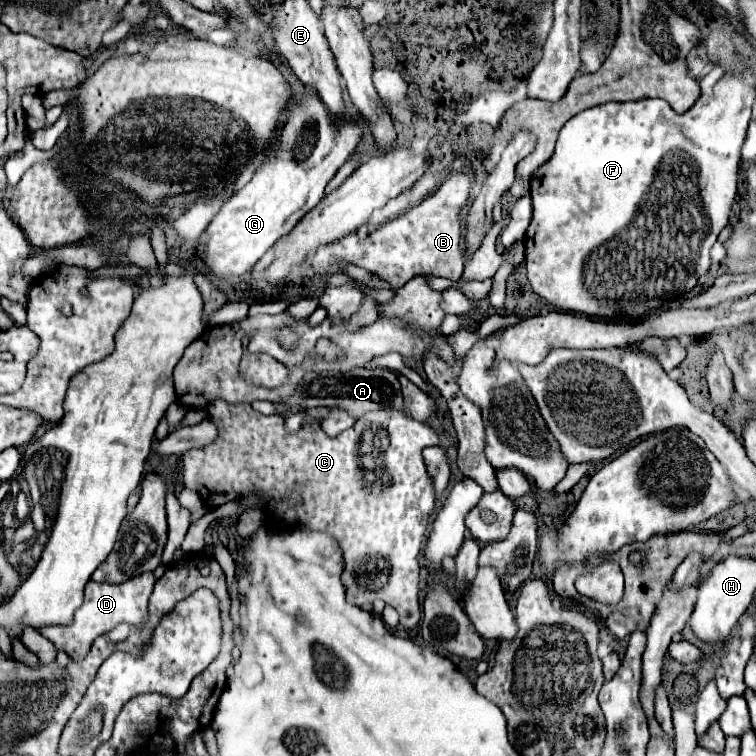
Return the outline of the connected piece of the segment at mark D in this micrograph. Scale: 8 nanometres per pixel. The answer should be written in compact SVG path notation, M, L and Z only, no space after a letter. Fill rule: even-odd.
M144 572L122 584L98 584L98 582L90 580L86 586L84 604L74 614L74 624L46 626L40 632L48 640L52 640L58 650L64 650L72 660L78 662L80 658L84 658L84 654L88 654L94 638L98 638L100 634L106 634L108 630L116 628L122 622L136 626L136 628L140 628L148 622L148 598L152 594L154 582L156 582L156 578L152 572Z

